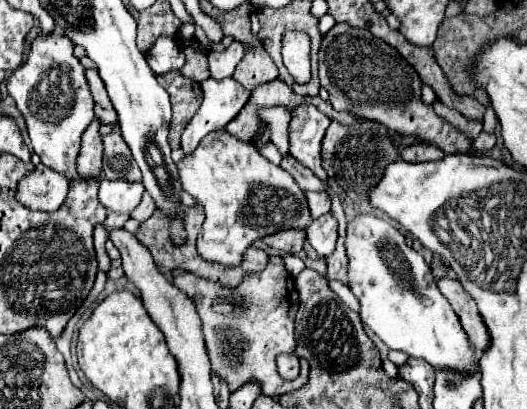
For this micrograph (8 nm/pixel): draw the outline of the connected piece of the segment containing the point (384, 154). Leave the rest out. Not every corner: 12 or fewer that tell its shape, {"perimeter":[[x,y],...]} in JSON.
{"perimeter":[[381,123],[323,137],[323,169],[347,193],[369,193],[399,151]]}

